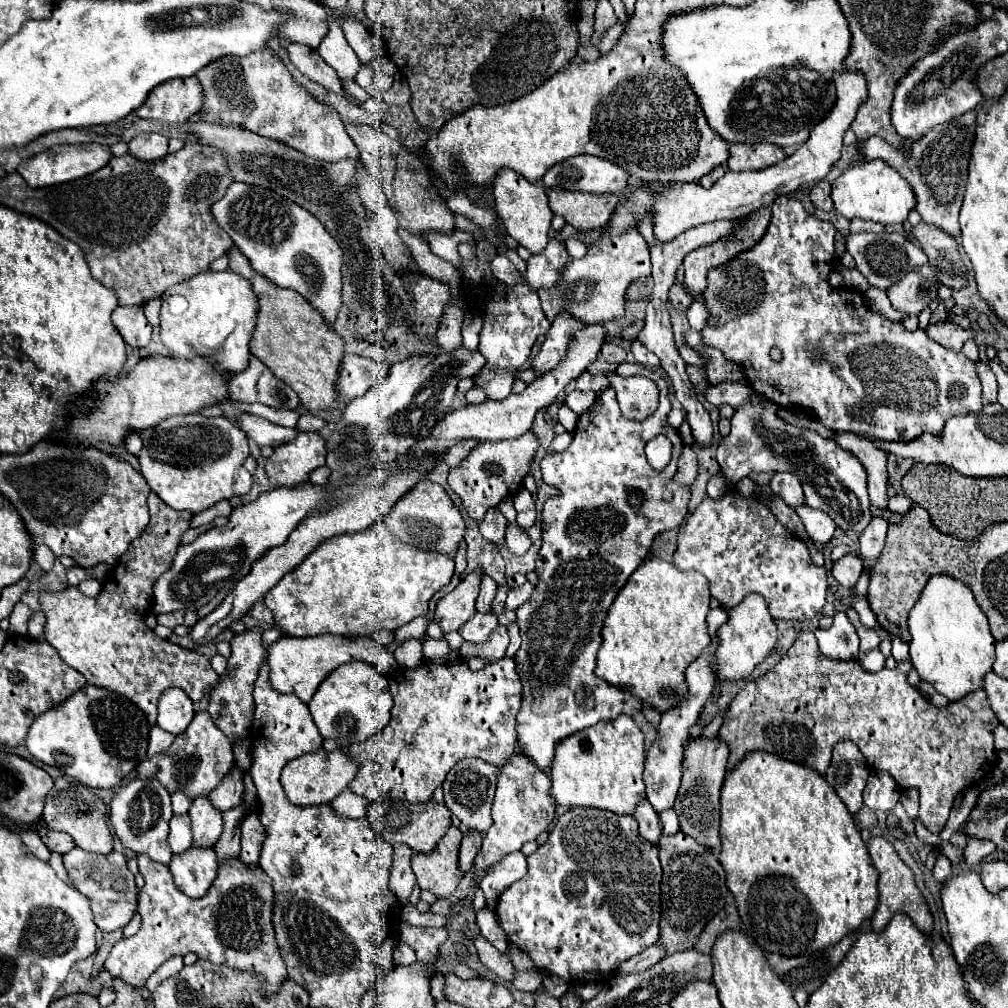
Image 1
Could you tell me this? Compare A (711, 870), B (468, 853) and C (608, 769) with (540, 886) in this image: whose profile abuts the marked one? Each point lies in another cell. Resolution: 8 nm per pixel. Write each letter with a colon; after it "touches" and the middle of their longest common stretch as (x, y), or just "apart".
A: touches (660, 892)
B: apart
C: touches (602, 809)

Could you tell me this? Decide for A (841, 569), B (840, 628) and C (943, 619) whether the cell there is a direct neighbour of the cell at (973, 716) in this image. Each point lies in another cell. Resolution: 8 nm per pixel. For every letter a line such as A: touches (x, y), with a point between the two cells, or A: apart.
A: apart
B: touches (828, 656)
C: touches (967, 694)

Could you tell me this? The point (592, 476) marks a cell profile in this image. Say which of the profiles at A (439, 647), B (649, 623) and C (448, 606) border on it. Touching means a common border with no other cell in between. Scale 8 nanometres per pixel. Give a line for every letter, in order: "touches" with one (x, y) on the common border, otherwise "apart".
A: apart
B: touches (601, 640)
C: apart

